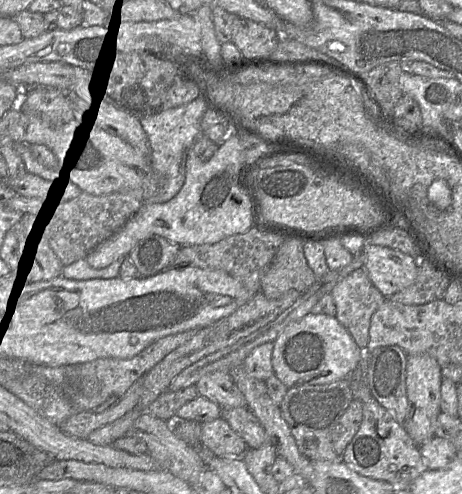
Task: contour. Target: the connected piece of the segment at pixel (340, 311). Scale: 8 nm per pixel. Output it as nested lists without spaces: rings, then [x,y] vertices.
[[[363,266],[340,280],[330,293],[336,306],[335,318],[361,349],[367,348],[371,317],[384,303],[384,295],[373,285]]]

